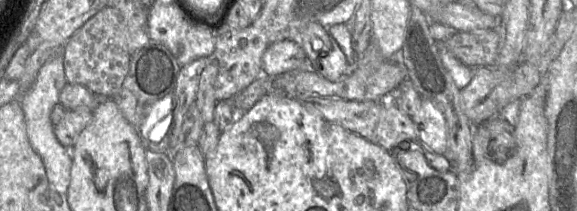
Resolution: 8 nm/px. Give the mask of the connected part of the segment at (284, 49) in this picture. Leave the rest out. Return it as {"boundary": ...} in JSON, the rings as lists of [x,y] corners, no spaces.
{"boundary":[[[282,40],[269,45],[262,56],[262,74],[267,78],[299,71],[305,65],[305,53],[293,40]]]}

